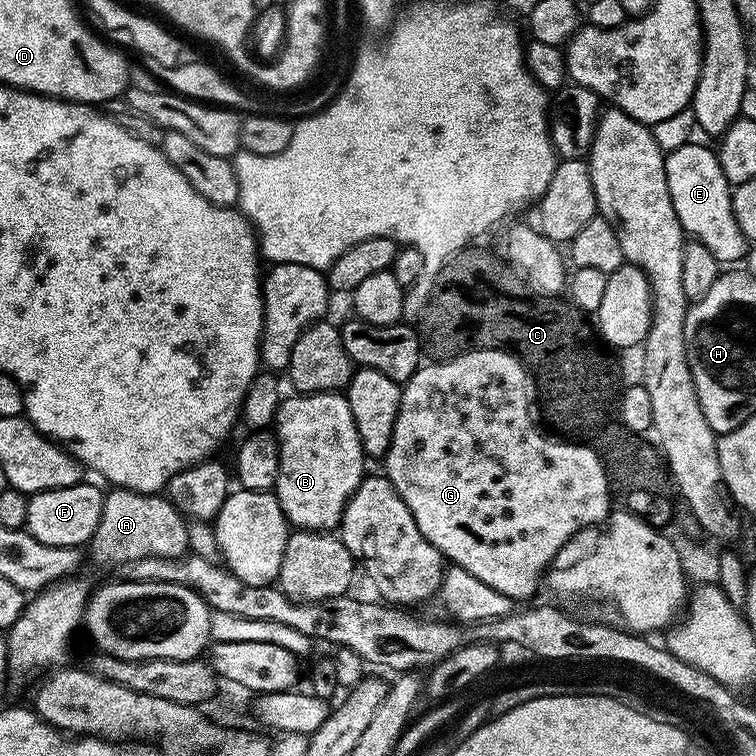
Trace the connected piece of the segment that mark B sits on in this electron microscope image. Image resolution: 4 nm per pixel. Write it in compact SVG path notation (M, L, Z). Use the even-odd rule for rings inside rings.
M310 392L307 394L292 394L289 400L288 397L281 399L274 421L274 435L277 442L280 443L278 478L276 479L274 491L284 511L284 517L288 519L289 525L306 532L326 532L335 529L340 523L346 502L352 497L354 490L360 485L361 480L366 475L366 469L364 469L366 457L358 438L358 426L354 426L354 414L350 414L347 395L340 392Z

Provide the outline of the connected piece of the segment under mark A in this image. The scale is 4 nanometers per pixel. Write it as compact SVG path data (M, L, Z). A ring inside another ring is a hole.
M113 487L111 489L112 493L109 491L104 498L104 505L102 506L102 518L98 522L98 530L92 535L90 541L90 549L101 560L102 563L108 564L111 560L116 560L115 562L127 562L130 560L137 560L138 558L150 558L151 556L167 556L169 558L179 558L188 552L188 525L189 521L185 517L181 516L180 511L178 511L175 506L172 505L171 500L165 498L160 494L149 494L146 492L131 492L125 488Z

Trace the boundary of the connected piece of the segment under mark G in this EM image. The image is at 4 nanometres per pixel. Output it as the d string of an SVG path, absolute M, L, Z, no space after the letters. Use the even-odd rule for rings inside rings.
M478 348L474 352L462 352L451 360L428 363L419 367L403 385L398 418L394 422L394 434L390 438L388 455L382 460L382 464L388 467L386 469L388 481L392 483L394 490L398 490L410 514L414 514L414 522L418 522L418 530L422 530L422 534L441 552L445 561L474 574L474 578L486 582L486 586L494 586L494 590L506 594L513 602L524 602L520 600L534 595L536 587L538 589L541 587L550 565L555 561L552 559L567 546L568 539L575 532L580 532L591 524L603 525L607 521L610 515L610 507L608 508L610 481L604 470L604 464L596 451L589 448L587 443L569 442L564 438L551 440L536 429L536 424L532 421L532 412L528 409L530 373L521 364L520 359L511 352L499 348Z

